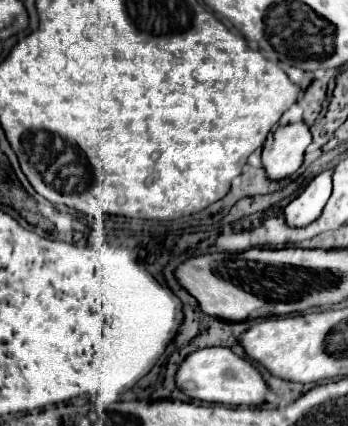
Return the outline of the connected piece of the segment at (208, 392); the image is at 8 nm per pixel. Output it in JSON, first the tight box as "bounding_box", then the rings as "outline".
{"bounding_box":[177,347,271,407],"outline":[[[207,347],[191,353],[177,371],[177,385],[185,395],[199,401],[249,407],[263,405],[267,401],[267,393],[271,391],[269,383],[265,381],[261,371],[251,363],[251,359],[235,355],[229,347]]]}

